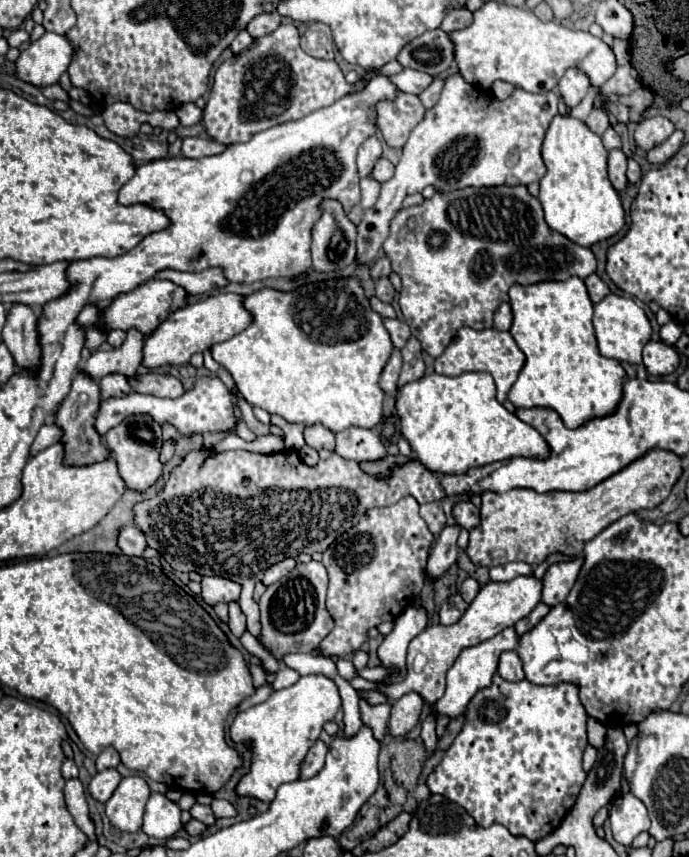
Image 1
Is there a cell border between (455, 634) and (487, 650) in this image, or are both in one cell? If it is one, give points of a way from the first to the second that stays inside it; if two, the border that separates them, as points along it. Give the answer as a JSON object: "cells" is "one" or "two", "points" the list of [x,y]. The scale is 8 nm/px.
{"cells":"two","points":[[432,706],[438,702],[438,699],[444,696],[447,672],[464,649],[478,645],[482,641],[487,641],[508,627],[514,627]]}

